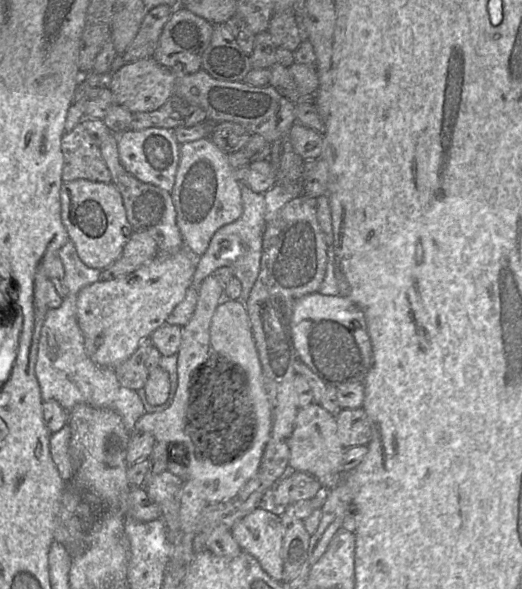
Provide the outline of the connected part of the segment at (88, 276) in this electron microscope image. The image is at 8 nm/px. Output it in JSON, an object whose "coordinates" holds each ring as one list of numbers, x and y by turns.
{"coordinates":[[69,240,59,251,64,267,64,281,68,294,60,307,48,309,41,329,35,375,39,382,43,401,54,400,65,410,77,404,107,408,119,414,127,430,135,430,136,421,145,413,144,406,135,390,125,388,110,367,100,367,87,355,83,333,77,320,77,296,81,289,97,282,101,270,86,266]]}

